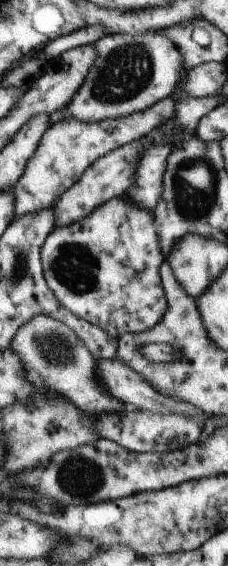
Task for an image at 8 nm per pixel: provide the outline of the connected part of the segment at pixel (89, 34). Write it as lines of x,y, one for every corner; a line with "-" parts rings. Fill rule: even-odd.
89,24
85,28
79,28
71,34
65,34
65,36
59,36
55,40
51,40
46,43
39,52
45,56
45,59
55,58
59,54
66,52
73,48
79,48
87,44
94,44
99,38
105,35
109,35
107,28
103,28
101,24

